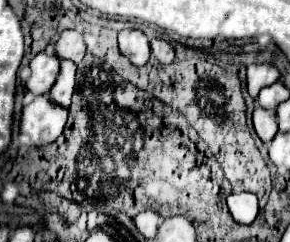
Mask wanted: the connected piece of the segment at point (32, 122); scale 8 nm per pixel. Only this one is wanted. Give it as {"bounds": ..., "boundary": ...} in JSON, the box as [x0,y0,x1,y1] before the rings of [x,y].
{"bounds":[20,94,68,146],"boundary":[[[50,94],[36,96],[22,110],[20,132],[28,134],[34,146],[50,144],[62,134],[66,116],[68,116],[68,108],[52,102]]]}

